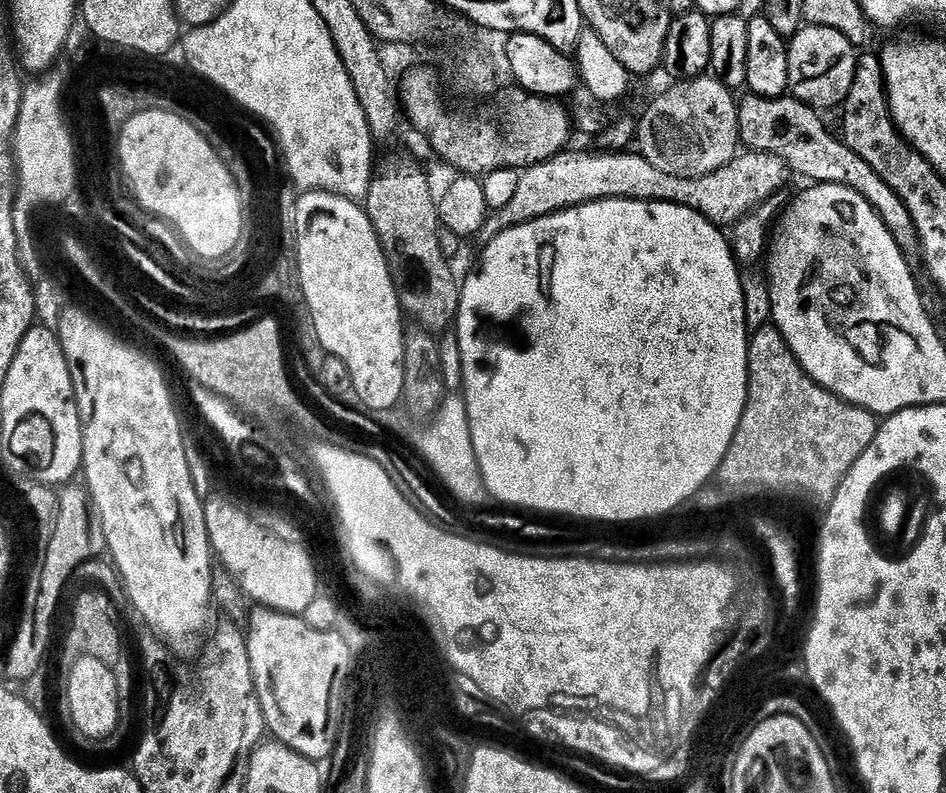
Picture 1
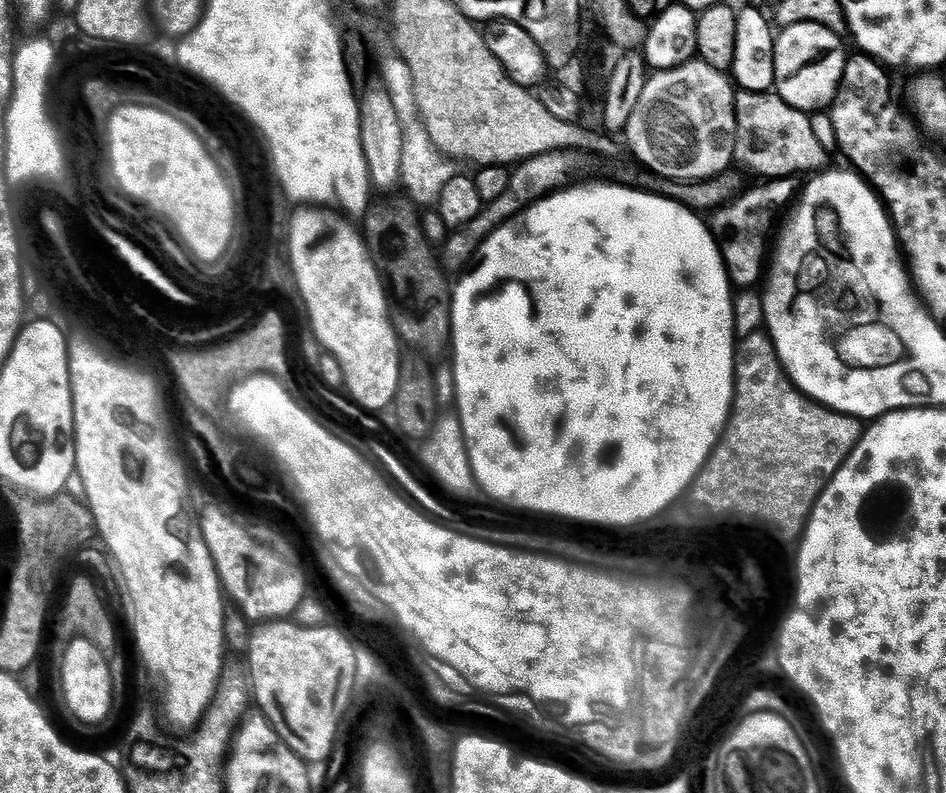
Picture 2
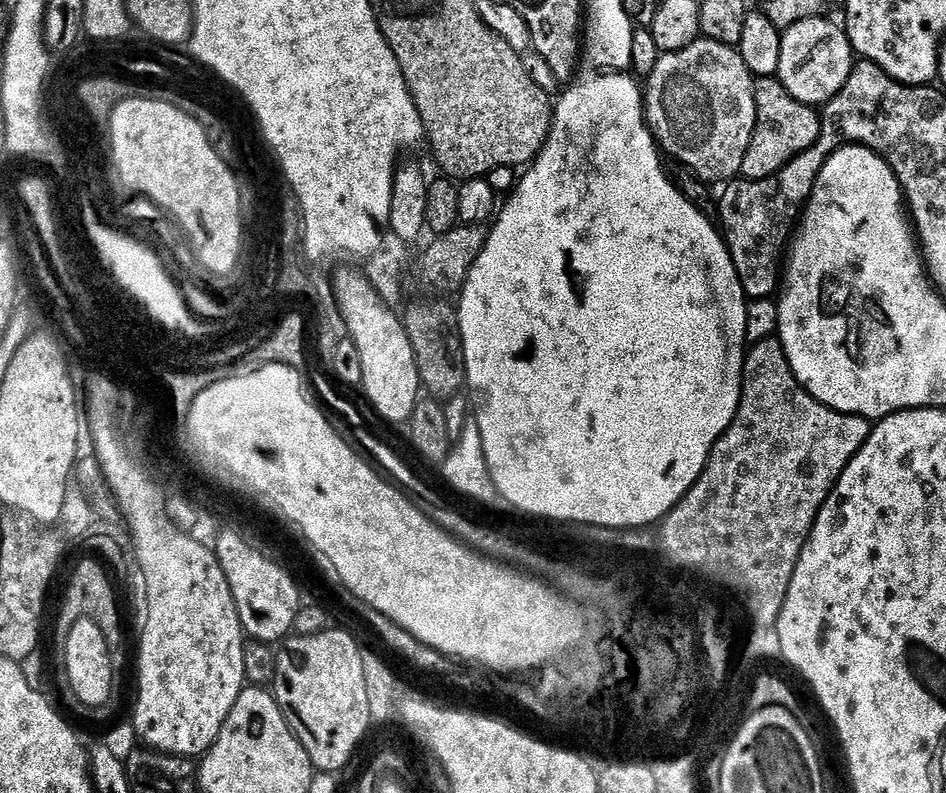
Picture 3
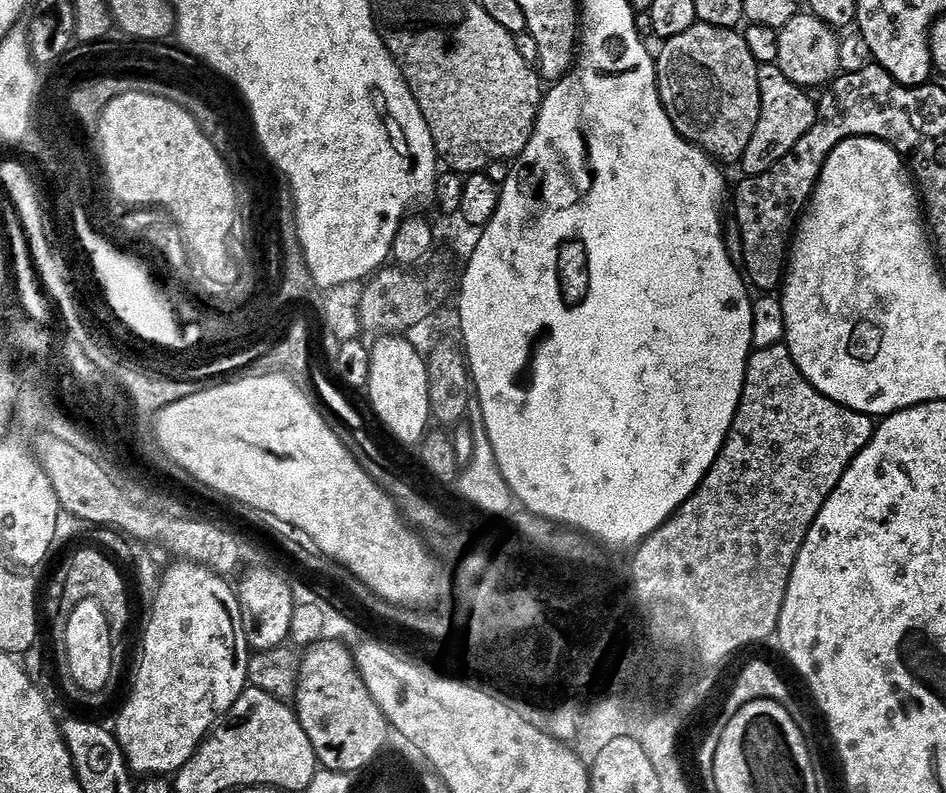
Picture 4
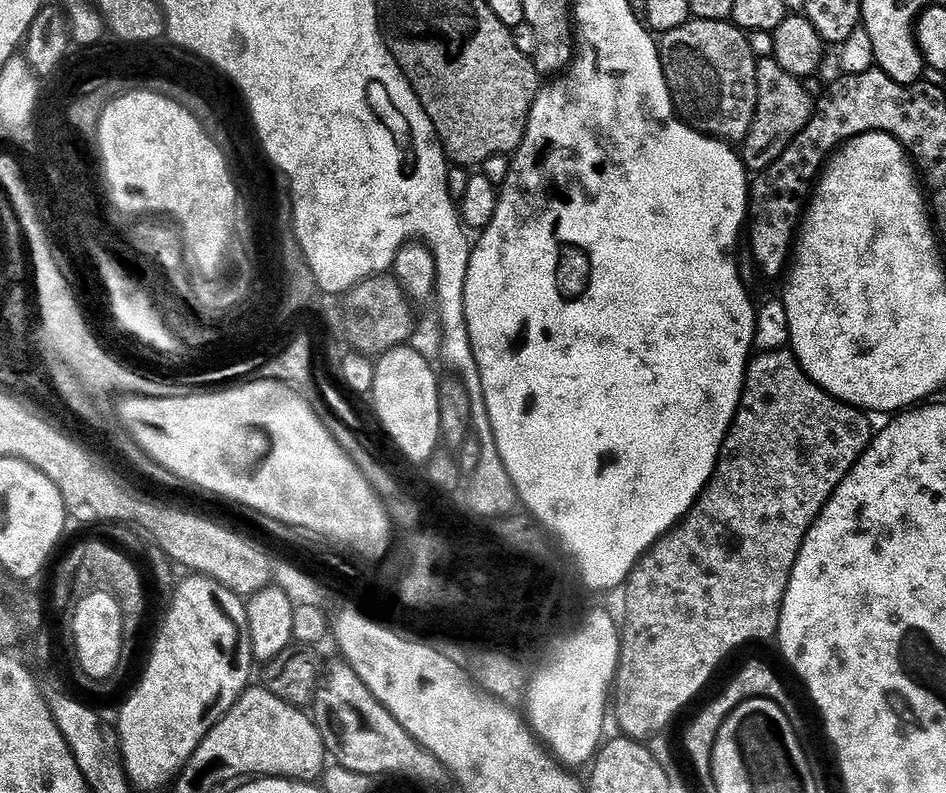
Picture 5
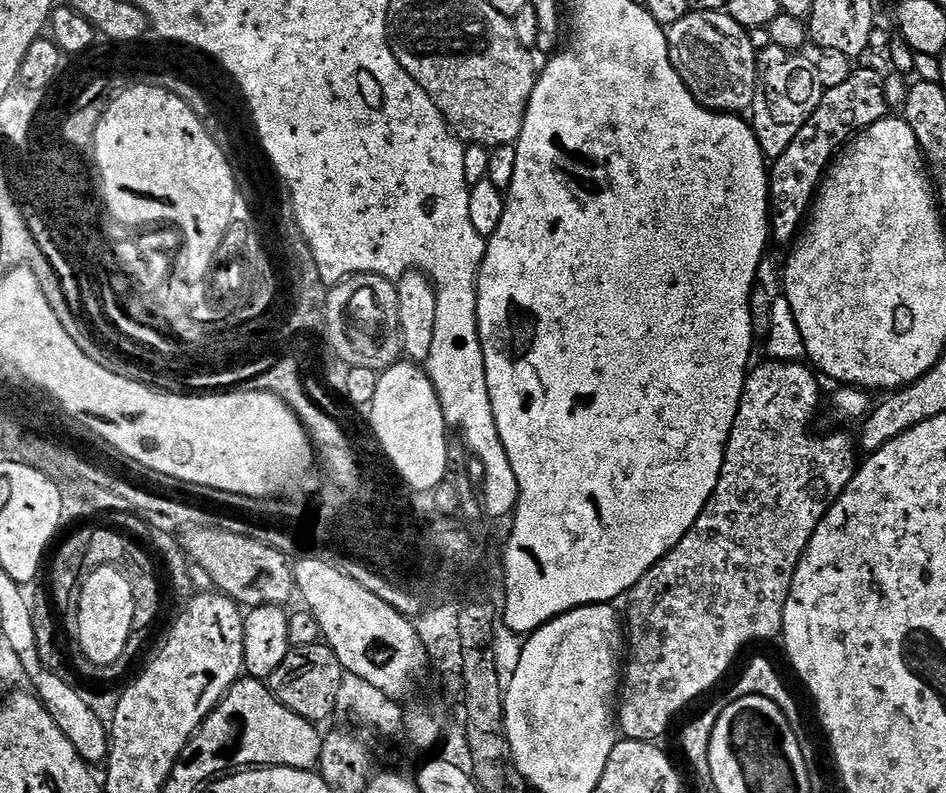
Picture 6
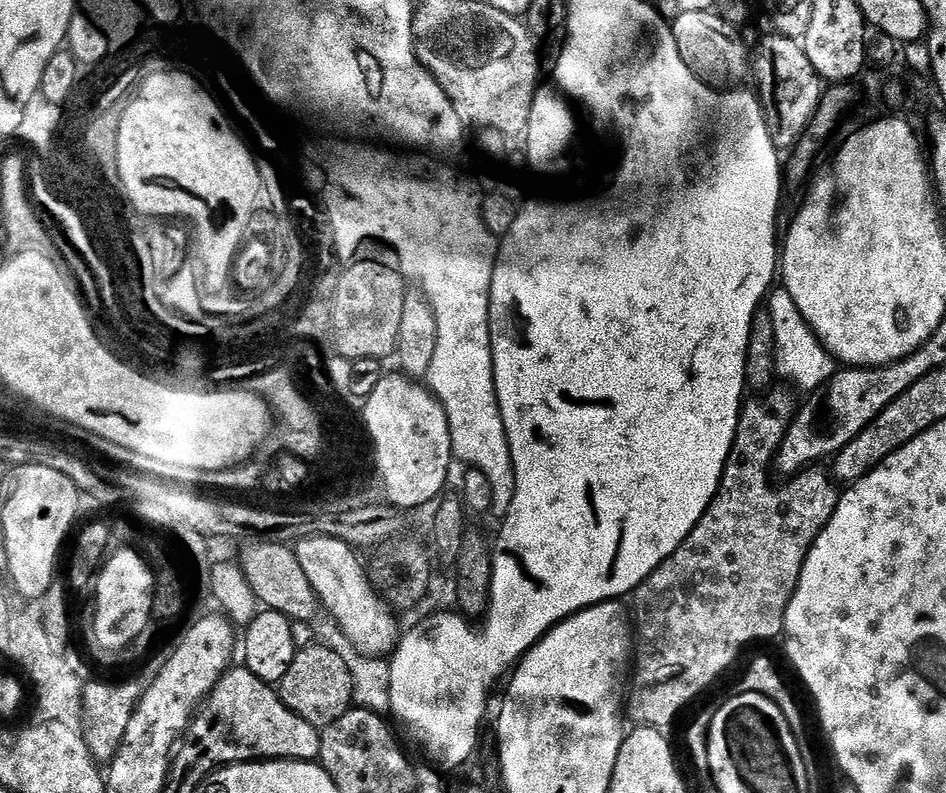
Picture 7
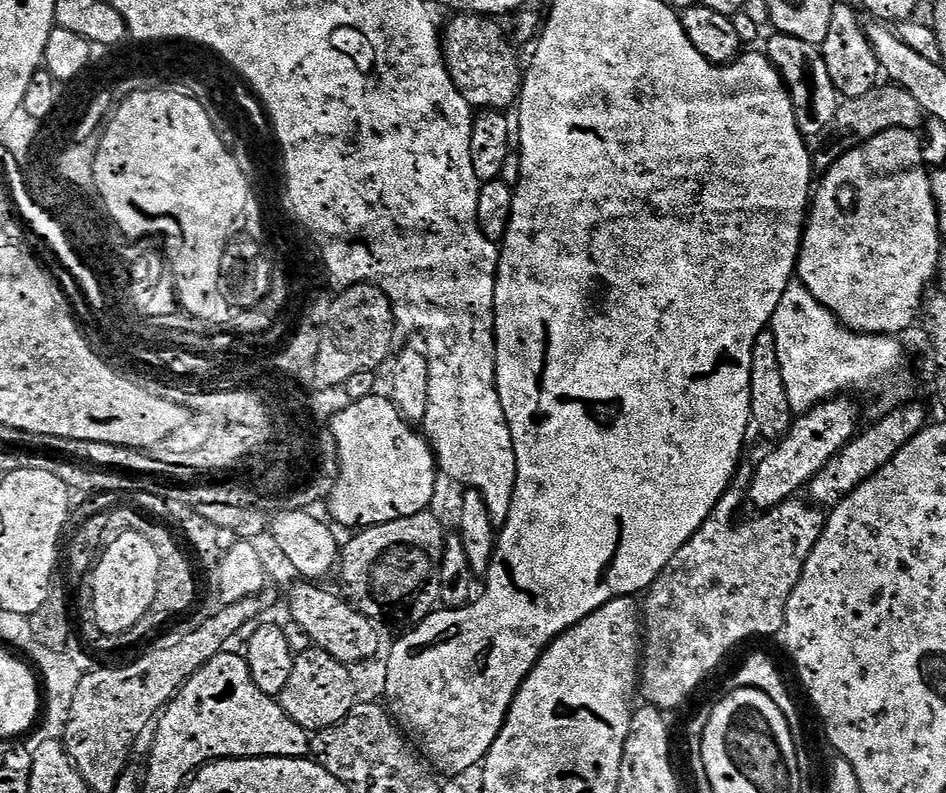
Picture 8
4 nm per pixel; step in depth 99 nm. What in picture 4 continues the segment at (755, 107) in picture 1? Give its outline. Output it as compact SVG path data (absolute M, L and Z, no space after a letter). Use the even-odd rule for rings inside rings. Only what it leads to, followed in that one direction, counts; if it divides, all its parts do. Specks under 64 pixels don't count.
M779 64L760 65L760 113L758 126L754 126L754 138L750 138L750 146L746 146L746 154L739 163L739 167L744 168L744 176L757 176L770 170L774 162L782 162L782 158L786 158L802 139L802 134L814 126L817 101L808 96L811 95L805 89L782 74Z

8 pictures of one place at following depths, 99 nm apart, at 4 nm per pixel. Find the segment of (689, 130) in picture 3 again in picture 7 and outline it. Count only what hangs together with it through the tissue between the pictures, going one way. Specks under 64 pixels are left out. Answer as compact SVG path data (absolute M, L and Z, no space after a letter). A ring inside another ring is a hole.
M715 11L680 12L670 24L674 34L674 42L678 42L678 54L682 54L682 62L713 86L732 86L750 72L750 48L744 43L741 29L731 24Z

